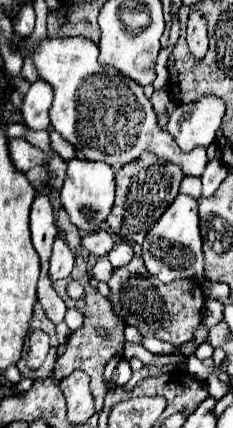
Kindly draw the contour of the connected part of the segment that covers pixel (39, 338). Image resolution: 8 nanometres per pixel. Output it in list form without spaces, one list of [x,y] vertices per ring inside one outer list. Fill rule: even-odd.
[[[33,330],[31,346],[29,346],[29,354],[27,354],[27,366],[37,370],[43,364],[47,352],[49,352],[49,336],[43,330]]]

